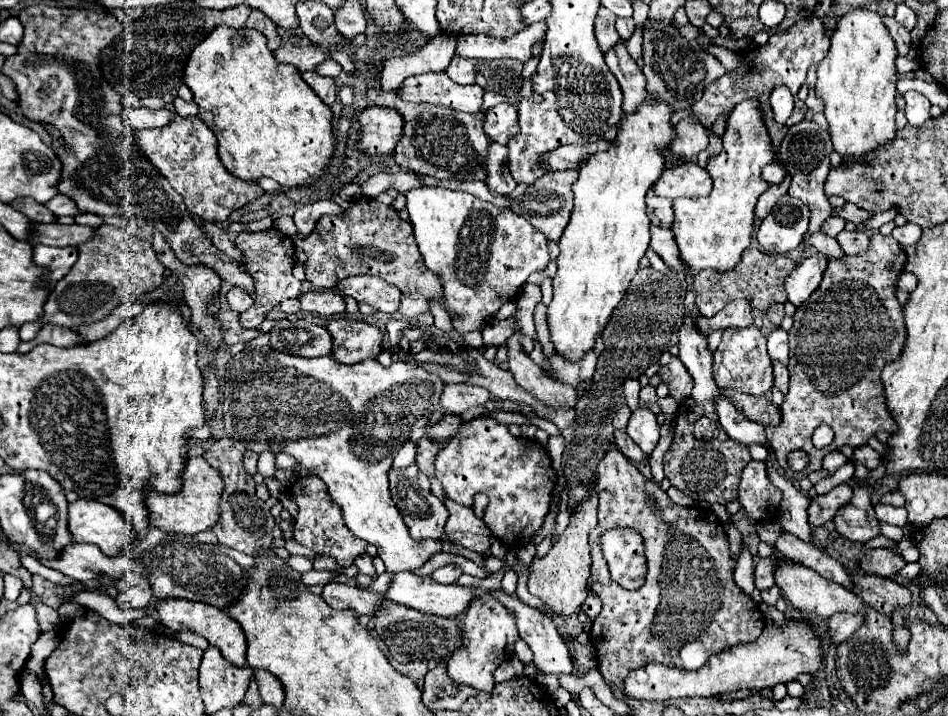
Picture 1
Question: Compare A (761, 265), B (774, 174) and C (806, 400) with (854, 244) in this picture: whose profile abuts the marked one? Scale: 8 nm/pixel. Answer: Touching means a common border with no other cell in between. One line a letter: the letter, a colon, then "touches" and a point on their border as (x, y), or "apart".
A: apart
B: apart
C: touches (864, 250)

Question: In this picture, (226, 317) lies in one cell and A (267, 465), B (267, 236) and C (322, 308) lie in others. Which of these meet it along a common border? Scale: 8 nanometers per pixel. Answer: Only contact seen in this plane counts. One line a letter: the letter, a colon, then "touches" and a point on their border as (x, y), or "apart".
A: apart
B: touches (245, 326)
C: apart

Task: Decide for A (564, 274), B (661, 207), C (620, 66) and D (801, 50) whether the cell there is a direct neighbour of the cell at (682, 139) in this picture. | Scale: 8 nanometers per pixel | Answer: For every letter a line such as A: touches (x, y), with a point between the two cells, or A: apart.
A: touches (672, 138)
B: apart
C: apart
D: touches (700, 121)

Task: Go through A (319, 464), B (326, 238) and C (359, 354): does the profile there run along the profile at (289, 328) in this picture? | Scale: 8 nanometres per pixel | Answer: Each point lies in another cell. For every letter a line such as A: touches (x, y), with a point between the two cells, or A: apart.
A: touches (296, 355)
B: apart
C: touches (331, 338)

